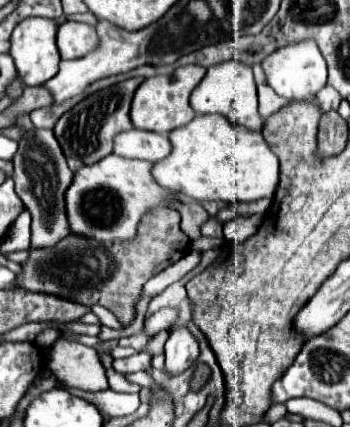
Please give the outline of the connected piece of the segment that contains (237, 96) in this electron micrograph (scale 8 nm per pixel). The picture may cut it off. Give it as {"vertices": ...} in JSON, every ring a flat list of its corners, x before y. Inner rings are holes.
{"vertices":[[228,60,206,70,206,76,190,94,190,106,196,114,222,114,230,120,230,124,244,126,248,130,260,132,264,126,264,118,258,112,258,98,256,98,256,84,252,78,252,68,238,60]]}

